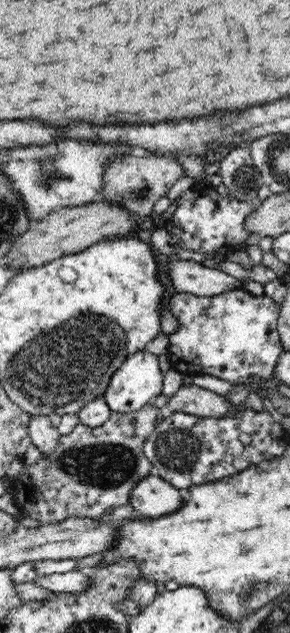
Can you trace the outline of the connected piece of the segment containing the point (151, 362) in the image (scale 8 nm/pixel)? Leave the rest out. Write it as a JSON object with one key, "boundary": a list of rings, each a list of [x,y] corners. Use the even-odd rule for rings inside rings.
{"boundary":[[[146,349],[137,350],[126,356],[110,378],[108,387],[102,396],[111,412],[128,413],[140,410],[149,403],[153,396],[162,393],[163,377],[158,364],[160,364],[158,355],[148,352]]]}

